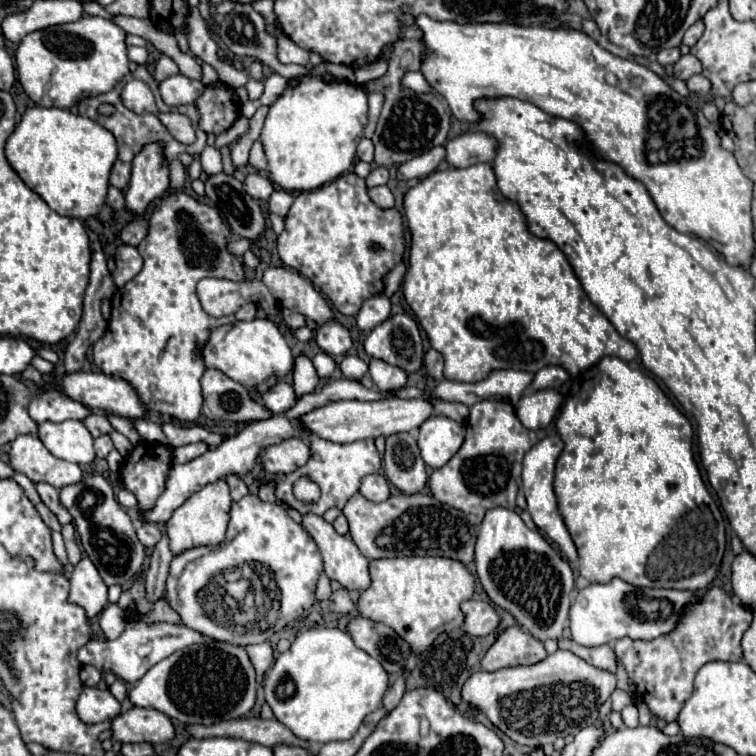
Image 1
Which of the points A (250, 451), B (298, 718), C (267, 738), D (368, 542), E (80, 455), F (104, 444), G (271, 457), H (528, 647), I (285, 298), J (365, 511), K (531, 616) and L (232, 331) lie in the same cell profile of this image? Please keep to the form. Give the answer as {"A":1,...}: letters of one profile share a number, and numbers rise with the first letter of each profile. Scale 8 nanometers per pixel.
{"A":1,"B":2,"C":3,"D":4,"E":5,"F":6,"G":7,"H":8,"I":9,"J":4,"K":10,"L":11}

